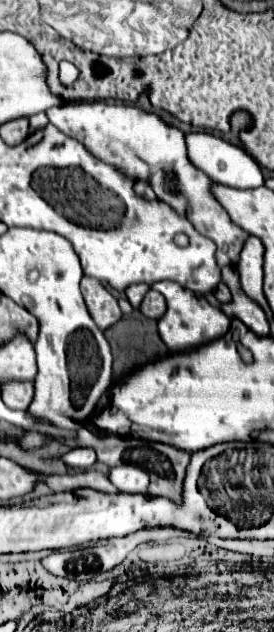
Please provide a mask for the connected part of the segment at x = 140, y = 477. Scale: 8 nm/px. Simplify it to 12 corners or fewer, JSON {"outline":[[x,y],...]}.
{"outline":[[112,468],[112,484],[120,492],[146,492],[150,480],[142,468]]}

